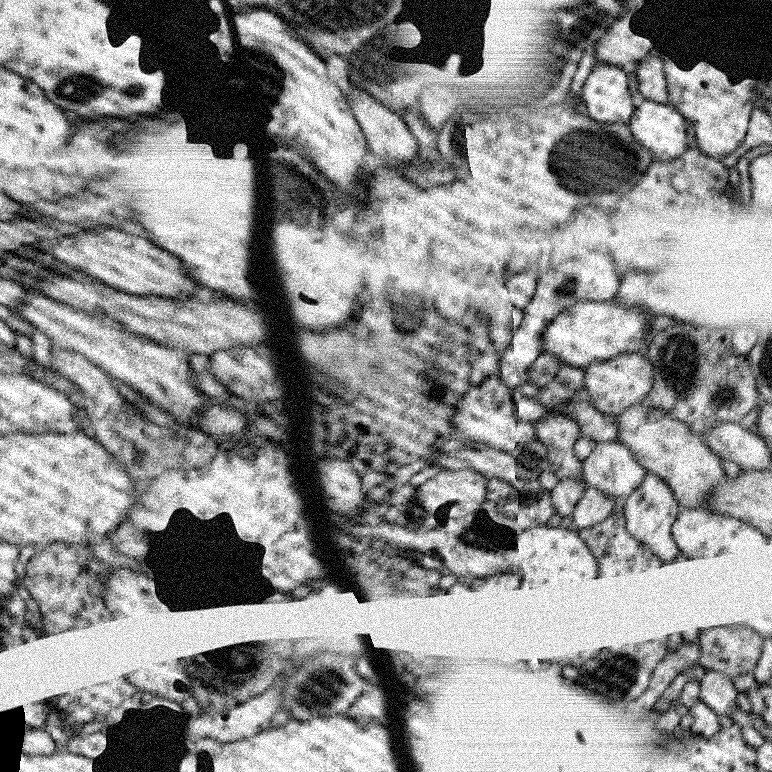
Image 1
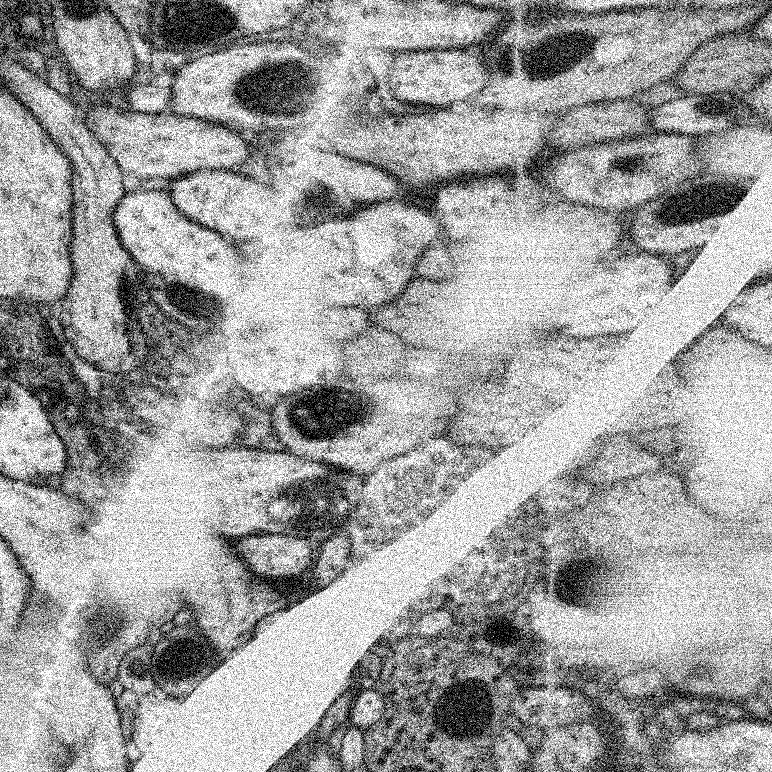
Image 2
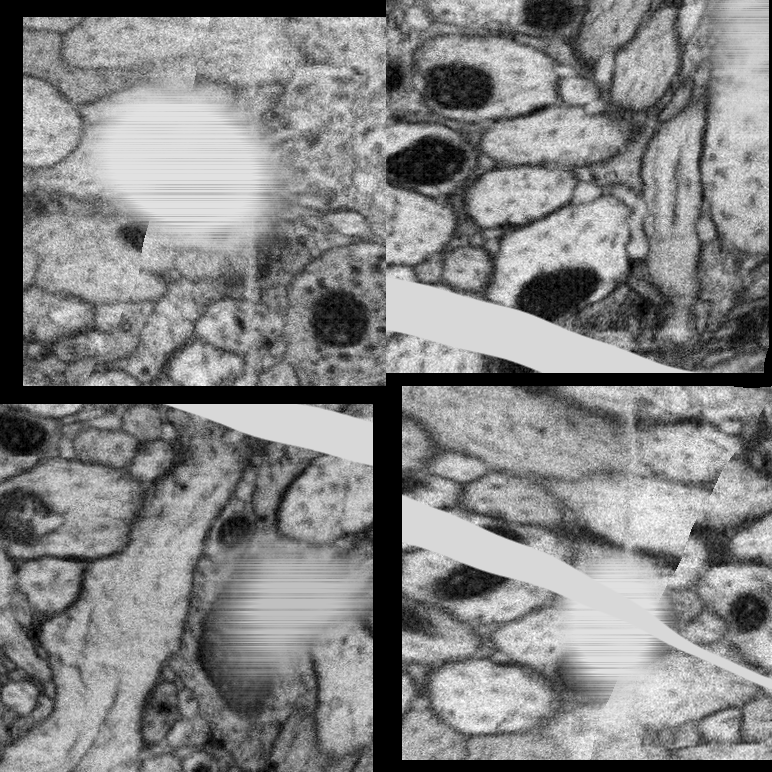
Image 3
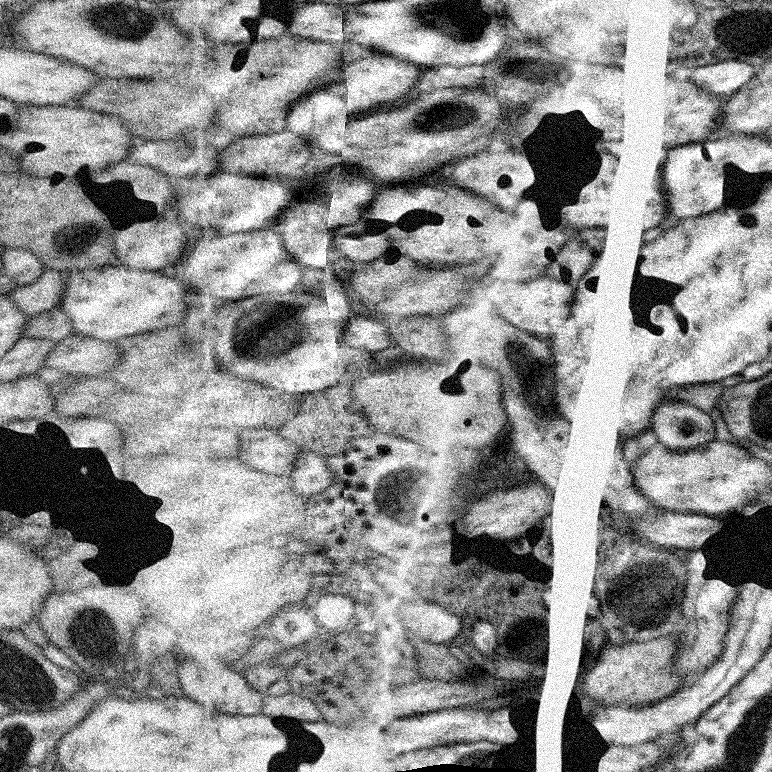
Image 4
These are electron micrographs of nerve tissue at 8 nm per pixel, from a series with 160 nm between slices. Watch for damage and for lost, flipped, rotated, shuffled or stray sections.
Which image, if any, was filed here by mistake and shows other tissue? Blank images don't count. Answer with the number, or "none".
1

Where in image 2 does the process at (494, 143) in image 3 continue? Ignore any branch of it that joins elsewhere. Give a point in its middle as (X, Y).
(164, 147)

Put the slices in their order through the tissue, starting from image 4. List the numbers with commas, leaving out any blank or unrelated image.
4, 2, 3

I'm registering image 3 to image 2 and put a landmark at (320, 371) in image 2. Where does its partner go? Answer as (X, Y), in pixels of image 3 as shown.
(423, 367)

